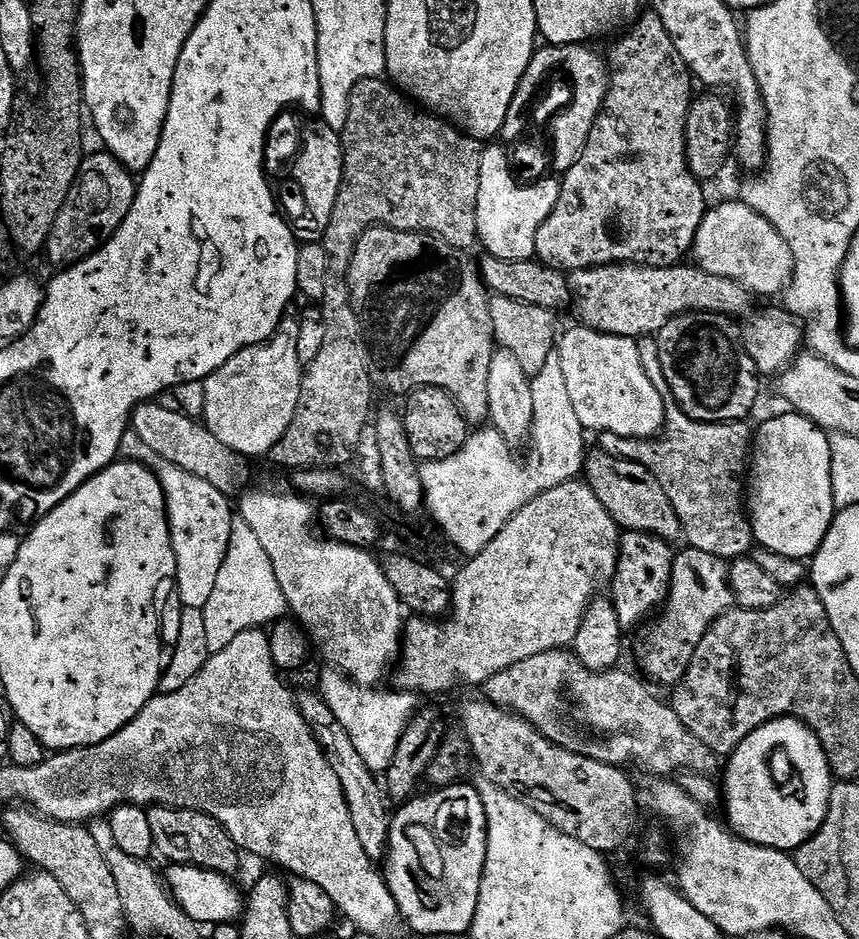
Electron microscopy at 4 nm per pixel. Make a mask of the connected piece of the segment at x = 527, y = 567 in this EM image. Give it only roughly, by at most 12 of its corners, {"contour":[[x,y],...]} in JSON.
{"contour":[[539,492],[405,623],[395,687],[483,686],[575,645],[622,529]]}

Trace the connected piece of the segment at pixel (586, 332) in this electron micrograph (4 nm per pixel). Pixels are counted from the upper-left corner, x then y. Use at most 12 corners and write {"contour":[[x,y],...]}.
{"contour":[[575,326],[558,340],[578,422],[650,440],[665,393],[638,343]]}

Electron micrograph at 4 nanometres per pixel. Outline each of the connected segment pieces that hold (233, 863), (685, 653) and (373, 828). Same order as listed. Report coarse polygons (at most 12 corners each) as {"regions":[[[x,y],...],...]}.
{"regions":[[[147,809],[172,864],[232,874],[242,853],[214,818]],[[681,548],[639,671],[680,683],[734,604],[729,565]],[[323,696],[296,704],[338,776],[369,860],[388,851],[390,804],[377,773]]]}

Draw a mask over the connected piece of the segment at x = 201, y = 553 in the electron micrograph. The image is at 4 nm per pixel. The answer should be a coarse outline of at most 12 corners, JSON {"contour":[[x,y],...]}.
{"contour":[[124,433],[166,498],[176,594],[202,609],[230,543],[222,490]]}

